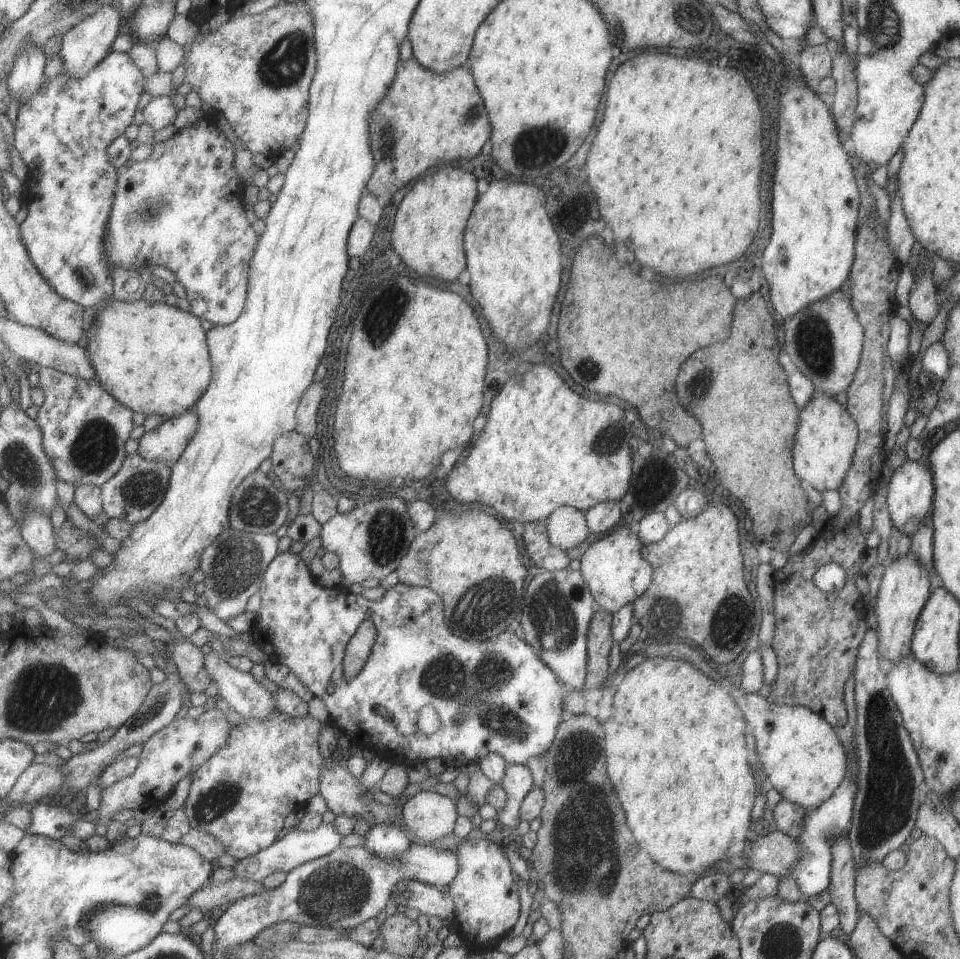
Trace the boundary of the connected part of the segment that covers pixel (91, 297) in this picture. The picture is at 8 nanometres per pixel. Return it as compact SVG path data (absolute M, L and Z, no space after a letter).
M113 50L83 78L69 76L65 71L57 78L46 76L39 92L20 105L18 120L14 124L14 148L26 166L31 167L29 178L33 178L29 182L29 194L33 194L33 198L28 205L29 213L21 223L23 242L47 282L63 298L85 308L114 296L105 230L108 230L115 193L118 191L118 169L109 158L109 146L135 122L137 104L146 92L146 79L129 53Z

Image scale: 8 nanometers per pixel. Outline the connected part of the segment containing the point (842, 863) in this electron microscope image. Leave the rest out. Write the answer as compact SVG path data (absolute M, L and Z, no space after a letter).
M847 834L833 838L829 852L830 903L837 909L840 932L850 934L858 919L858 908L854 897L854 862Z

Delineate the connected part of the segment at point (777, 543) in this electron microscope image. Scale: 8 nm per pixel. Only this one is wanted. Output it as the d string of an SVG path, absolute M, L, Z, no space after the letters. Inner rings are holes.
M753 292L750 294L749 298L736 299L735 306L732 312L731 330L729 331L729 336L722 343L711 344L711 346L705 346L705 348L699 348L695 350L685 362L681 362L681 368L677 372L677 384L675 384L675 392L681 406L687 411L691 412L703 426L703 442L705 442L705 450L711 458L711 462L715 464L717 470L721 470L721 474L725 474L727 478L723 478L725 484L725 490L729 494L735 496L741 504L745 507L746 513L750 518L752 524L751 529L755 535L755 540L758 543L767 542L770 548L775 550L775 552L787 553L789 546L795 540L797 533L808 523L810 523L810 515L808 509L810 508L809 501L806 498L806 493L803 488L801 488L799 481L800 478L795 474L793 470L792 462L792 446L793 446L793 436L797 430L797 420L799 411L791 398L790 390L787 390L788 380L785 378L785 372L783 368L779 366L777 362L777 356L779 356L780 351L779 342L777 342L777 336L775 335L775 322L773 316L767 310L767 304L763 299L763 296L759 292Z

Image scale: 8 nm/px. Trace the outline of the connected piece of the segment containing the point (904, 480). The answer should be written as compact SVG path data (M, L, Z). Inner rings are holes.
M905 460L895 472L892 472L887 485L886 507L892 527L903 536L913 536L921 526L925 516L931 513L934 497L933 481L930 467L918 461Z

